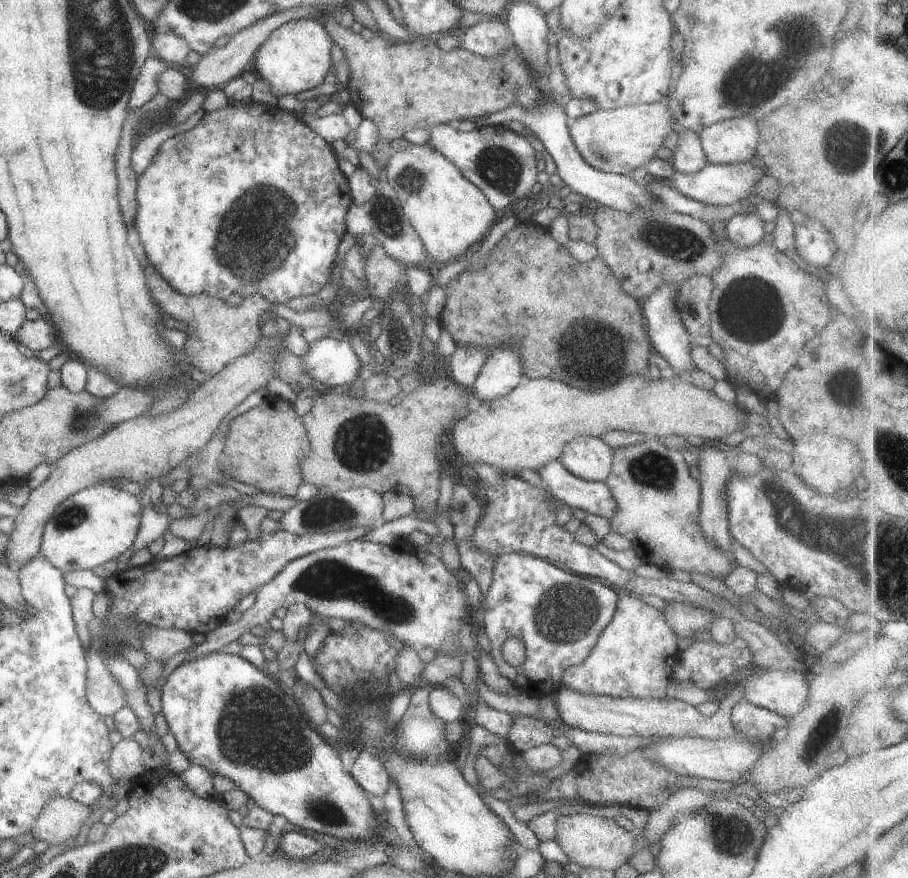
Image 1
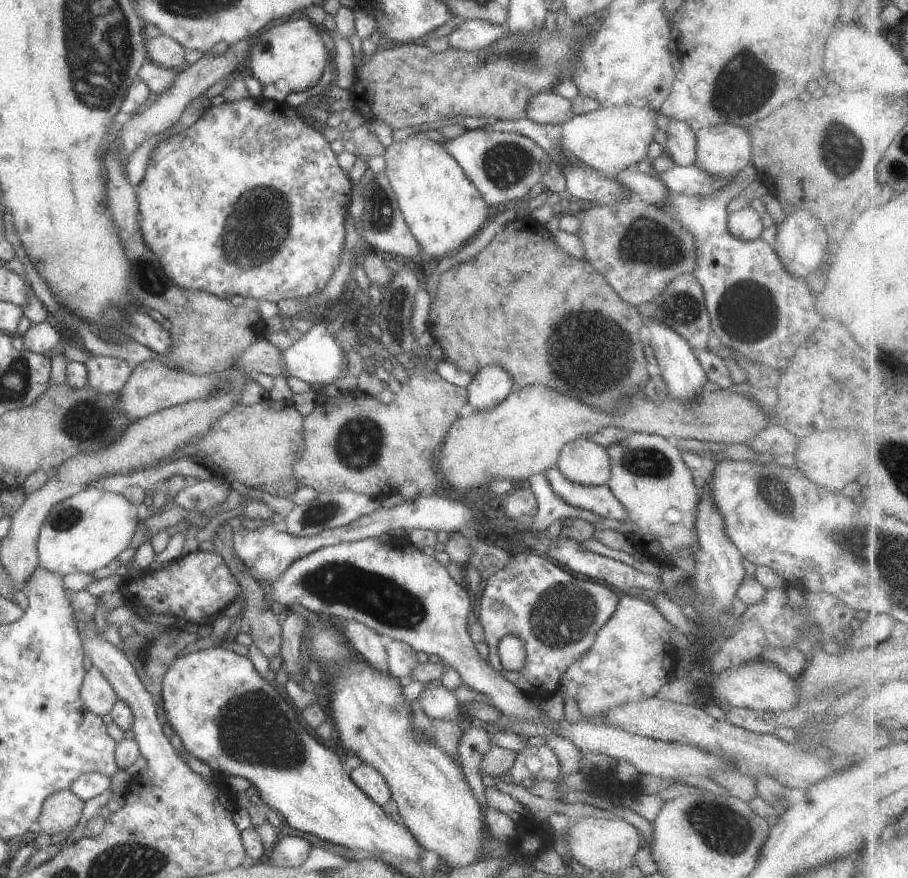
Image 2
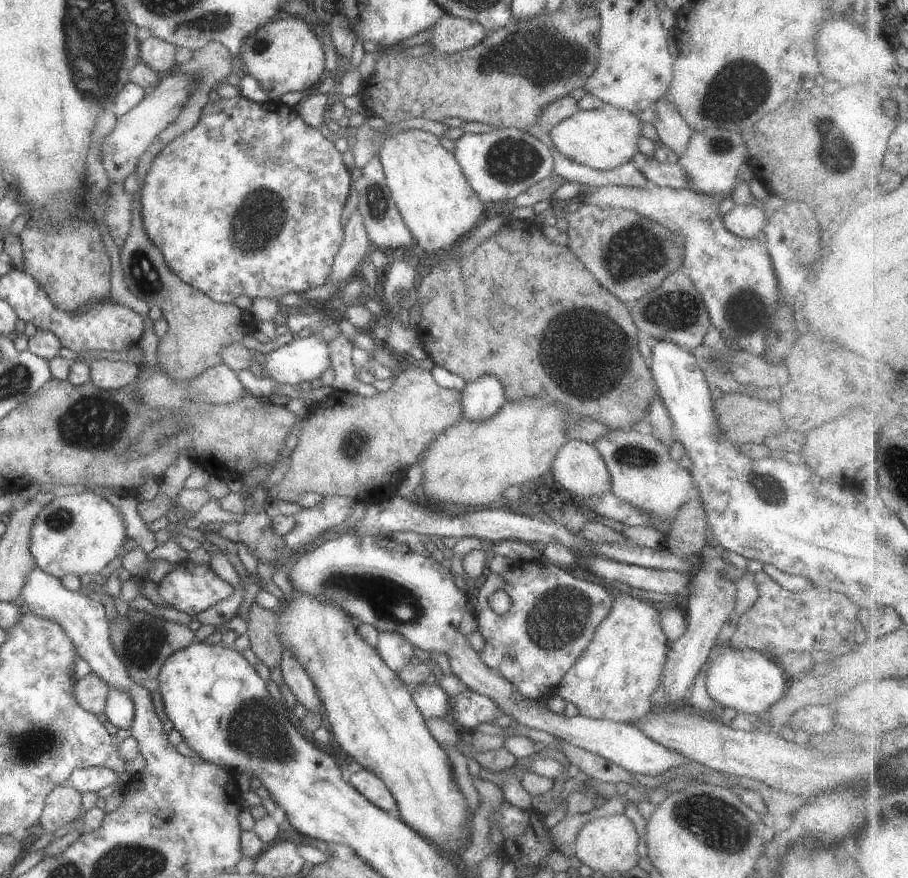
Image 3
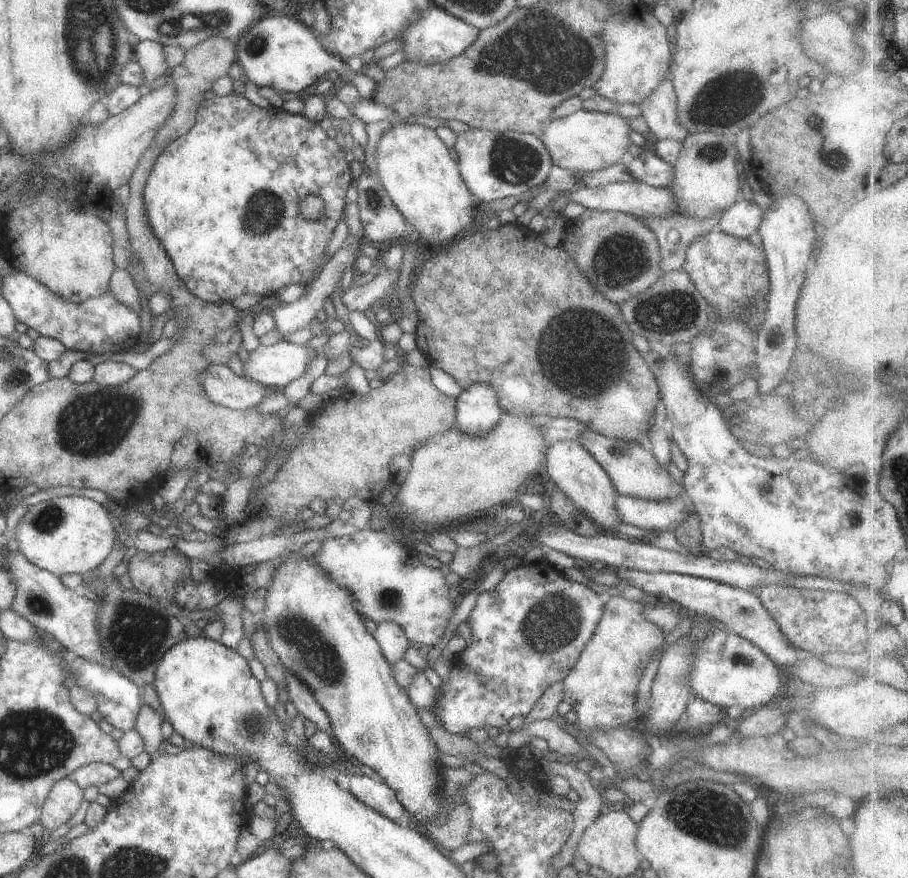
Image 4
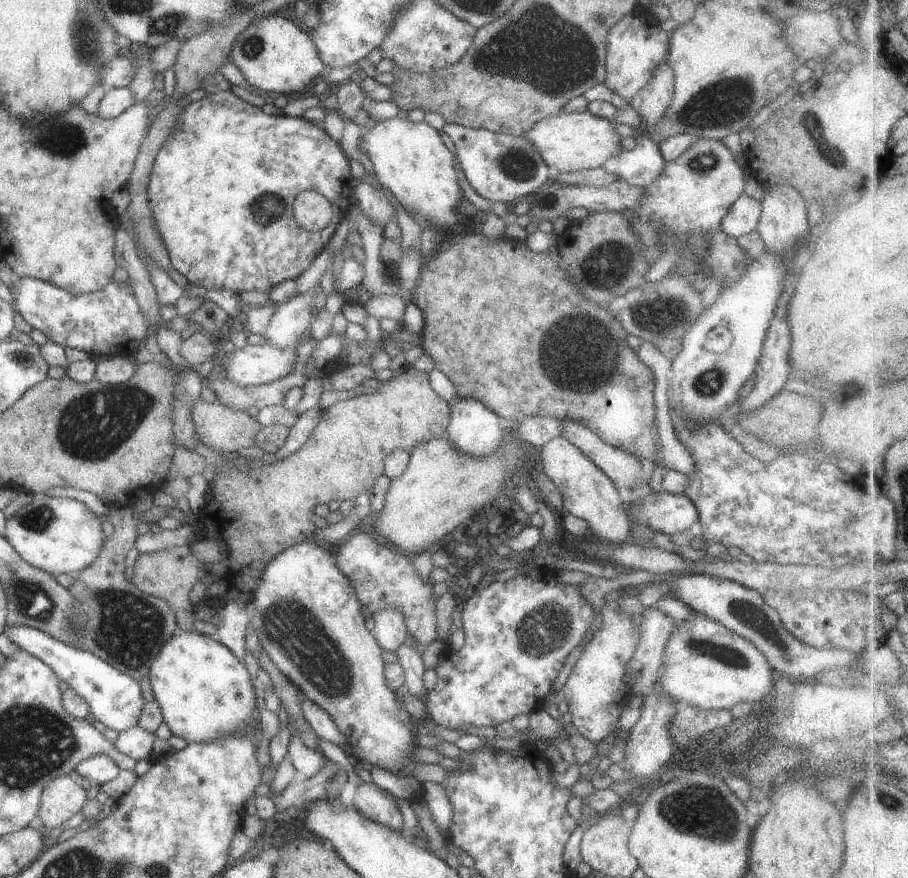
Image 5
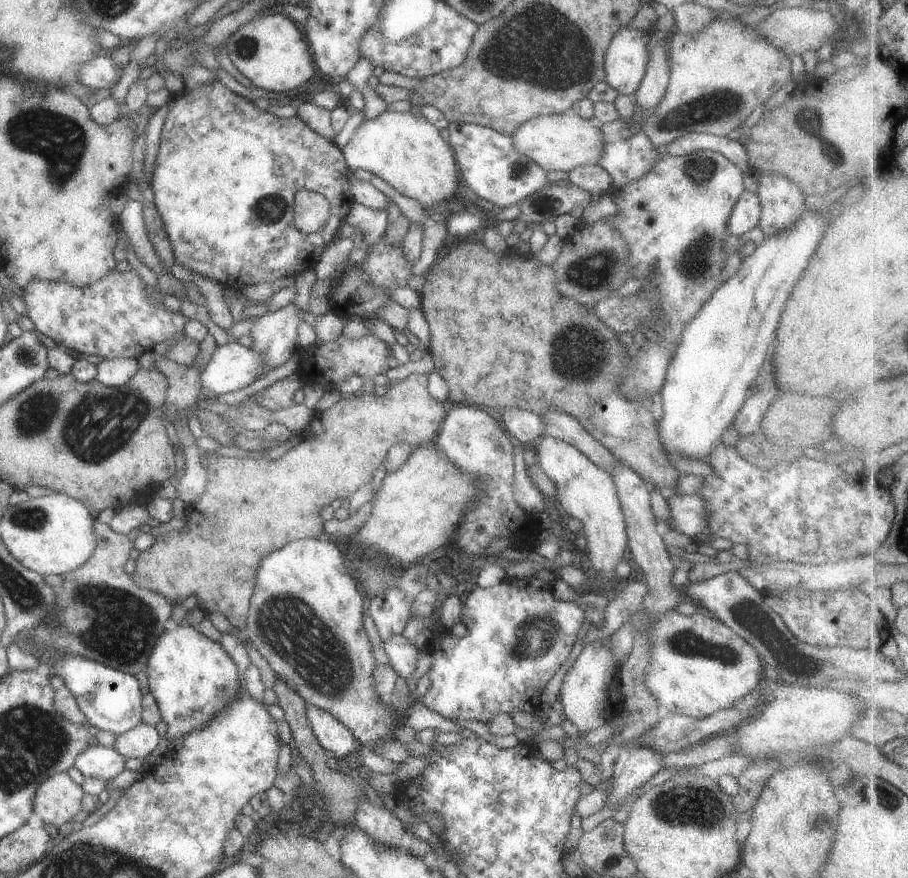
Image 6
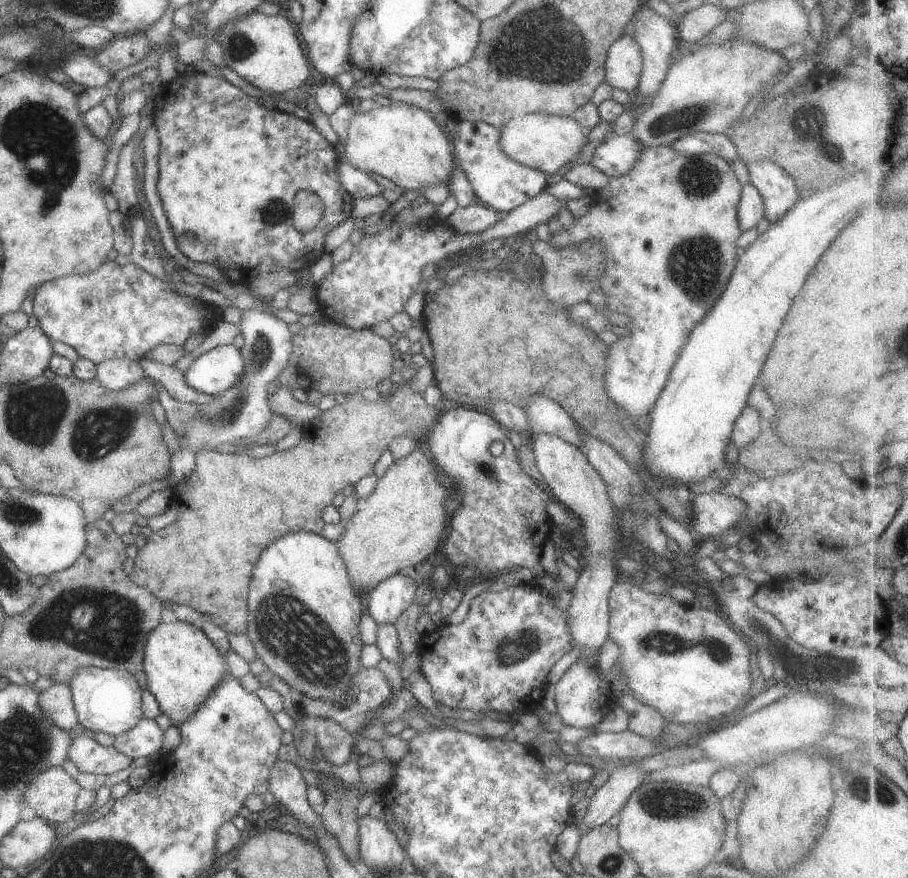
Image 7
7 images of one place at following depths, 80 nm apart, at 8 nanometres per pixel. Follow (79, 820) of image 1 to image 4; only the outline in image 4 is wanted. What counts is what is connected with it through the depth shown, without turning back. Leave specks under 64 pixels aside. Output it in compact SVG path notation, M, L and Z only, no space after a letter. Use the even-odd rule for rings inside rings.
M69 776L57 780L44 799L38 824L45 830L55 830L73 816L83 795L83 789L72 782Z

